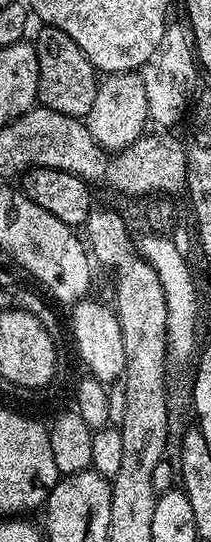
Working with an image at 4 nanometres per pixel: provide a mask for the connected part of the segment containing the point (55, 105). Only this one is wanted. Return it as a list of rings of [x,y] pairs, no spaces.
[[[47,24],[34,37],[36,55],[38,56],[37,94],[39,105],[54,112],[62,112],[71,118],[87,119],[98,85],[98,71],[90,64],[86,52],[58,28]]]

